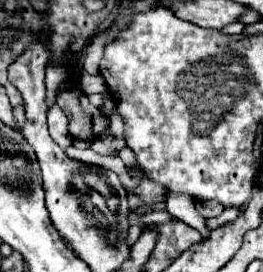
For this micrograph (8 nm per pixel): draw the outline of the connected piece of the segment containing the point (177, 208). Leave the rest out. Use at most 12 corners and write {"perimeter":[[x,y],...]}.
{"perimeter":[[164,192],[168,212],[180,222],[208,236],[194,200],[184,194]]}

